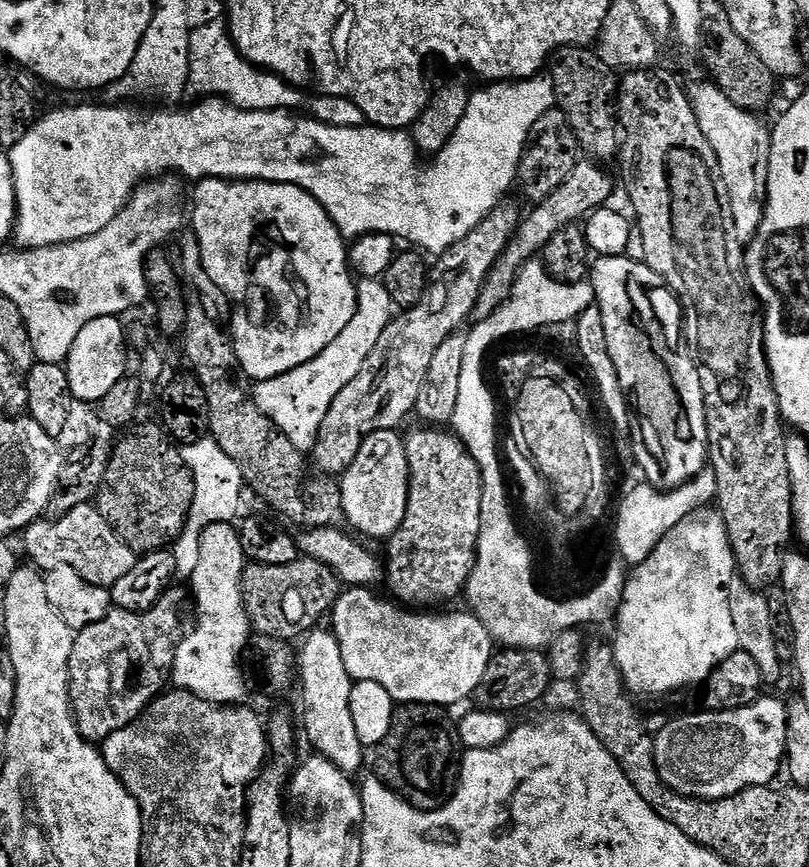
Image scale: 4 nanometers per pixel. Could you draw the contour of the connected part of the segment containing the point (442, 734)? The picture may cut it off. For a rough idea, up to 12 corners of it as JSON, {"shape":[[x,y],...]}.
{"shape":[[409,704],[375,749],[379,779],[437,812],[460,778],[458,728]]}

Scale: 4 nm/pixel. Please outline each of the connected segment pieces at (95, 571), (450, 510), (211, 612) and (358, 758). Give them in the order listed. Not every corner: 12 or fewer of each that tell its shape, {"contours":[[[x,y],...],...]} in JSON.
{"contours":[[[91,503],[29,525],[41,573],[70,568],[110,590],[137,553]],[[451,431],[406,440],[386,580],[432,610],[468,587],[483,474]],[[200,540],[190,581],[200,621],[171,683],[211,704],[244,696],[244,541]],[[331,631],[298,652],[304,724],[315,751],[347,774],[366,749],[351,714],[353,678]]]}

